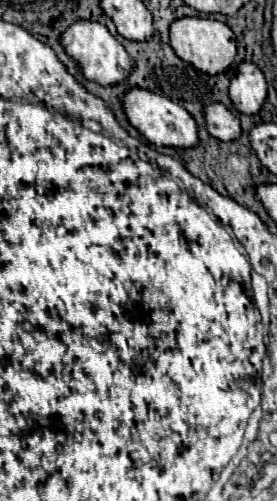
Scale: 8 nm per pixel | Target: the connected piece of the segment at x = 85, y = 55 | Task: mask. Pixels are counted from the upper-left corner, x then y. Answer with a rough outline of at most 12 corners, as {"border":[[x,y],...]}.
{"border":[[72,22],[60,36],[80,72],[122,82],[132,60],[106,26]]}

